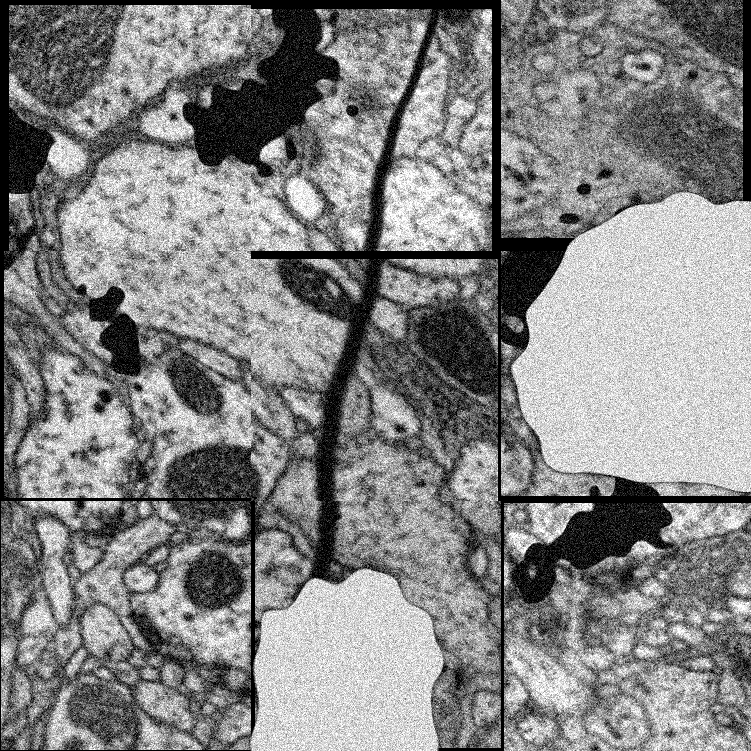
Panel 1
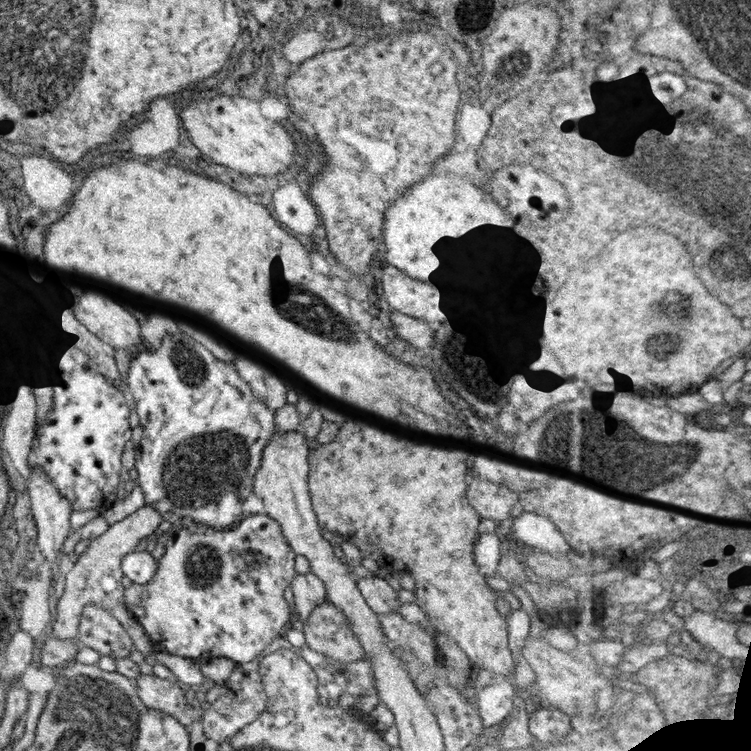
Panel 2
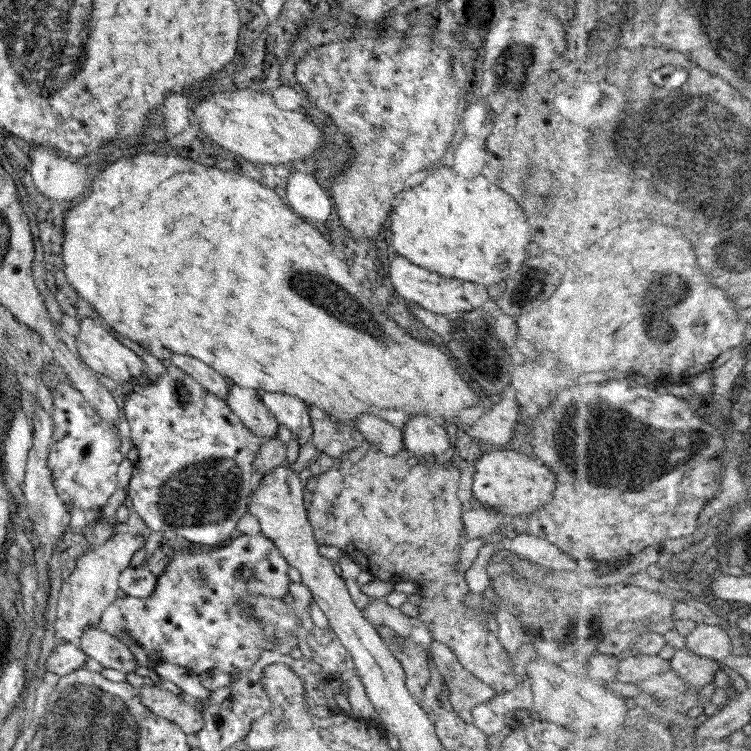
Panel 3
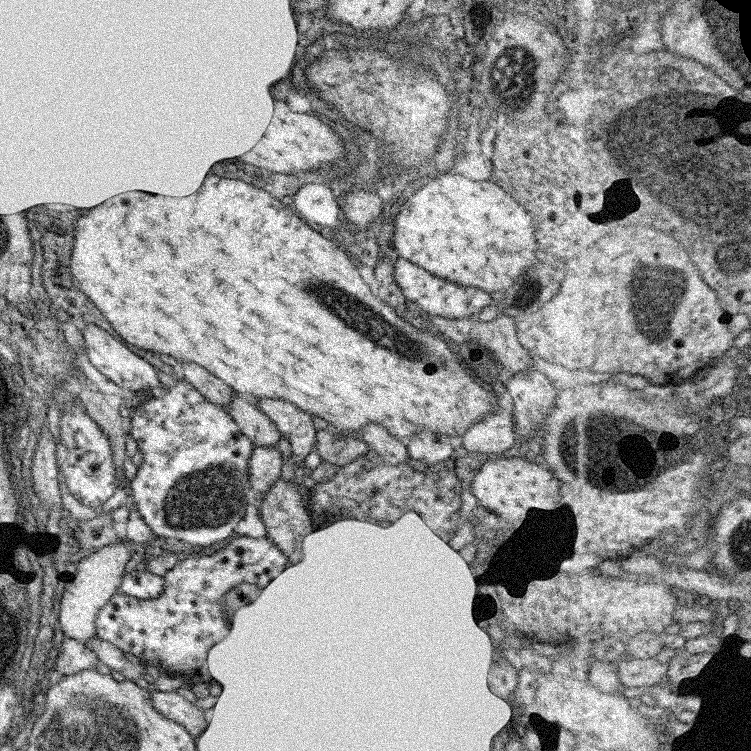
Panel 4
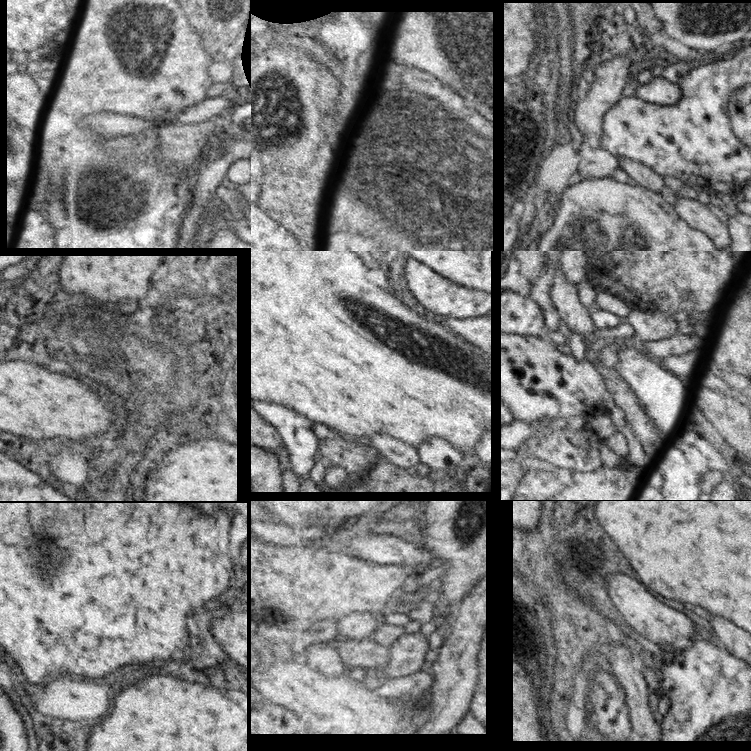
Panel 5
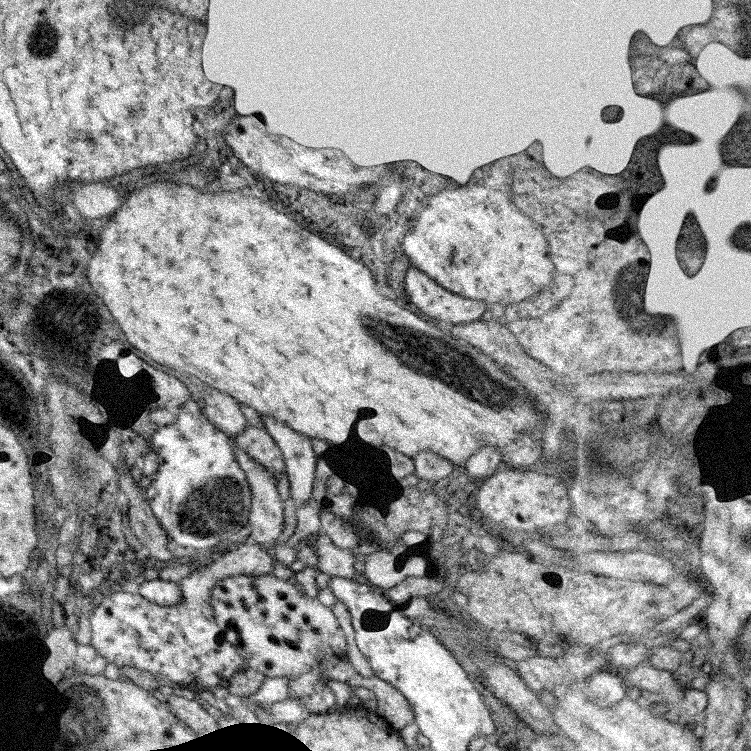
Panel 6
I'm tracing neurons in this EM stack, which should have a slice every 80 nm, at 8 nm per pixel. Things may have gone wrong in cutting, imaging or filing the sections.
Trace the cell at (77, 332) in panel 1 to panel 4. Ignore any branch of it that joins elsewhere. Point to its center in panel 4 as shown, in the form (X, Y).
(129, 373)

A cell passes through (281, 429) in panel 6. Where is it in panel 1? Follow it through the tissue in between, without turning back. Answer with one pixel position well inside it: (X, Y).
(305, 406)

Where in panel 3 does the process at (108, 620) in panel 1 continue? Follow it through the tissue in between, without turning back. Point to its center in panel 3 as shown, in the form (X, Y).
(96, 644)

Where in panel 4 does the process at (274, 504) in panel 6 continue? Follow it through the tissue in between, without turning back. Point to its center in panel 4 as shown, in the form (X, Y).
(265, 463)

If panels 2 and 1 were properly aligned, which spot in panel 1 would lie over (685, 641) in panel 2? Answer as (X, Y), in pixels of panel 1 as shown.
(676, 652)

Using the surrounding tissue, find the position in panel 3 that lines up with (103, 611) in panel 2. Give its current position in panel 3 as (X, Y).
(99, 621)

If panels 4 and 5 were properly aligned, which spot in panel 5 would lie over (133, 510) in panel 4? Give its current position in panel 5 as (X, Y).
(641, 14)

